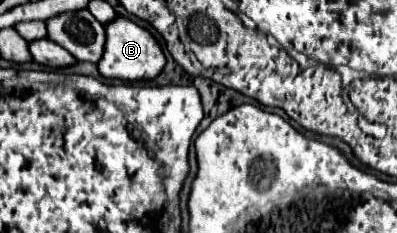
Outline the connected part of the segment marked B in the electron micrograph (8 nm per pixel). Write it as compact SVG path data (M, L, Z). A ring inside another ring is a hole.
M118 16L118 20L114 20L112 24L108 24L106 50L104 50L102 60L98 62L98 72L102 78L118 78L124 82L154 80L164 70L164 66L166 66L166 56L162 48L158 46L158 42L154 40L154 36L146 28L122 16Z

